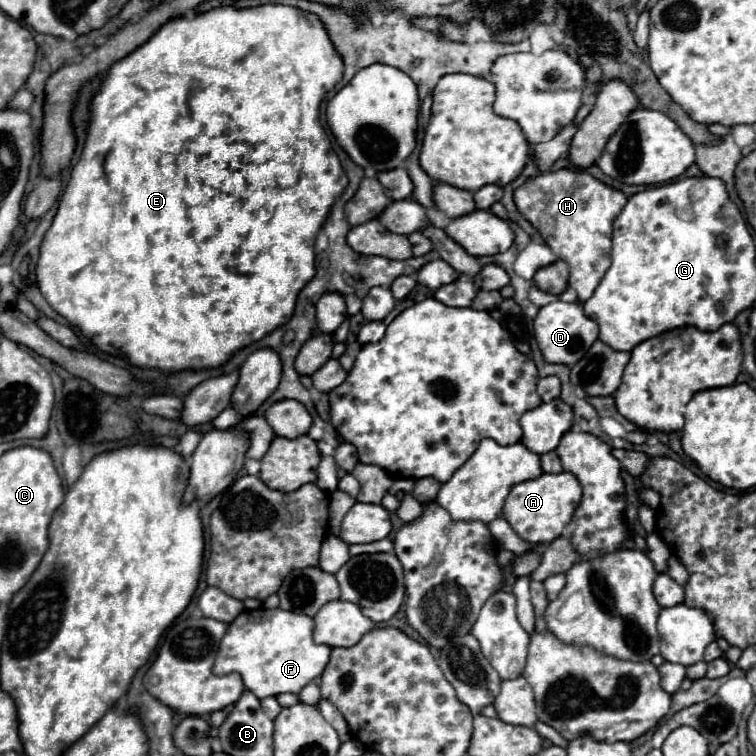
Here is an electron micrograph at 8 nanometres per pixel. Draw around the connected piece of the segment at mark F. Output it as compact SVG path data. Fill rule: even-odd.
M251 609L241 611L227 627L219 643L213 665L215 675L239 673L245 687L259 699L277 697L281 693L299 693L307 683L317 679L327 661L331 647L313 641L313 619L283 609Z

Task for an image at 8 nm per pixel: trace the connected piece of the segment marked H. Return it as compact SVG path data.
M559 169L525 181L515 191L515 203L519 213L541 233L551 251L569 265L569 287L575 289L579 301L585 303L611 265L613 221L625 207L627 197L585 171Z

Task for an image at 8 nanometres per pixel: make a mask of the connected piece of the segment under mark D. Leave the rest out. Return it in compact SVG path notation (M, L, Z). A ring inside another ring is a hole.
M555 301L549 303L545 307L539 309L537 313L537 335L535 341L543 353L543 359L547 363L561 363L561 365L575 365L591 347L591 343L595 343L595 339L599 337L599 327L593 319L589 319L583 313L583 305L581 303L563 303L563 301Z

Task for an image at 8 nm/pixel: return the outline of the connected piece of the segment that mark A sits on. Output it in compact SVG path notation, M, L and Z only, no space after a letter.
M565 471L557 475L543 473L537 479L517 483L509 491L505 499L505 507L503 507L503 517L509 521L513 531L523 541L531 545L549 545L553 539L557 539L563 533L579 501L581 501L581 485L575 479L575 475Z

